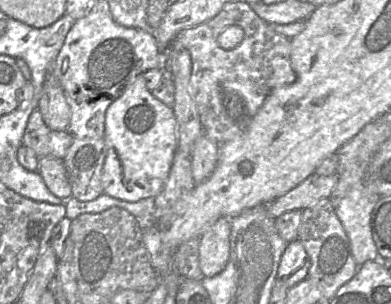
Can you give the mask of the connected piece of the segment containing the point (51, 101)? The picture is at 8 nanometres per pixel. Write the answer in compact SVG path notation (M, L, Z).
M49 73L37 103L43 121L52 130L68 131L71 111L57 78Z

